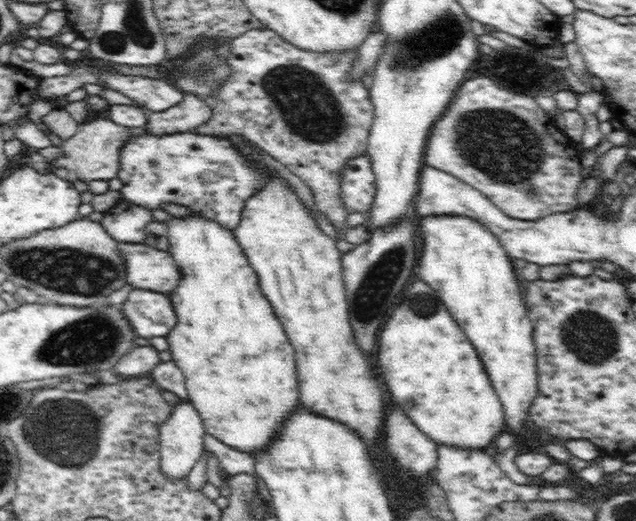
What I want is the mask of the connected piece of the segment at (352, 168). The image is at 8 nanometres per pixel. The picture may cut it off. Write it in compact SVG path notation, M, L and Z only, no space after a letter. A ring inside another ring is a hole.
M363 156L349 160L341 172L341 196L349 212L369 212L375 200L375 177L370 159Z

